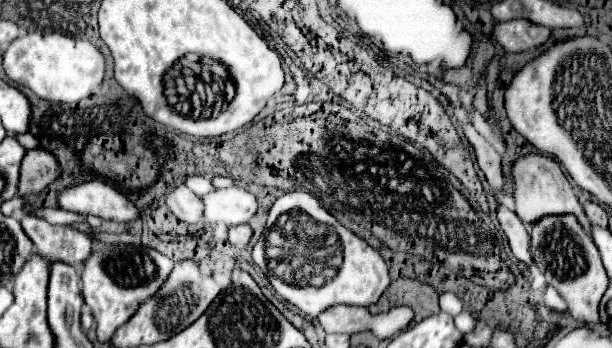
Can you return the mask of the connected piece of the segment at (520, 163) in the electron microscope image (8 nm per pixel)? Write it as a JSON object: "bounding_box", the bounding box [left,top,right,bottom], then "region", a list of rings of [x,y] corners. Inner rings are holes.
{"bounding_box":[510,154,590,230],"region":[[[524,154],[512,162],[510,172],[512,172],[514,208],[516,208],[518,218],[522,218],[524,222],[530,224],[548,214],[576,214],[580,224],[588,230],[590,224],[586,222],[586,214],[558,162],[554,162],[552,158],[548,158],[544,154]]]}

